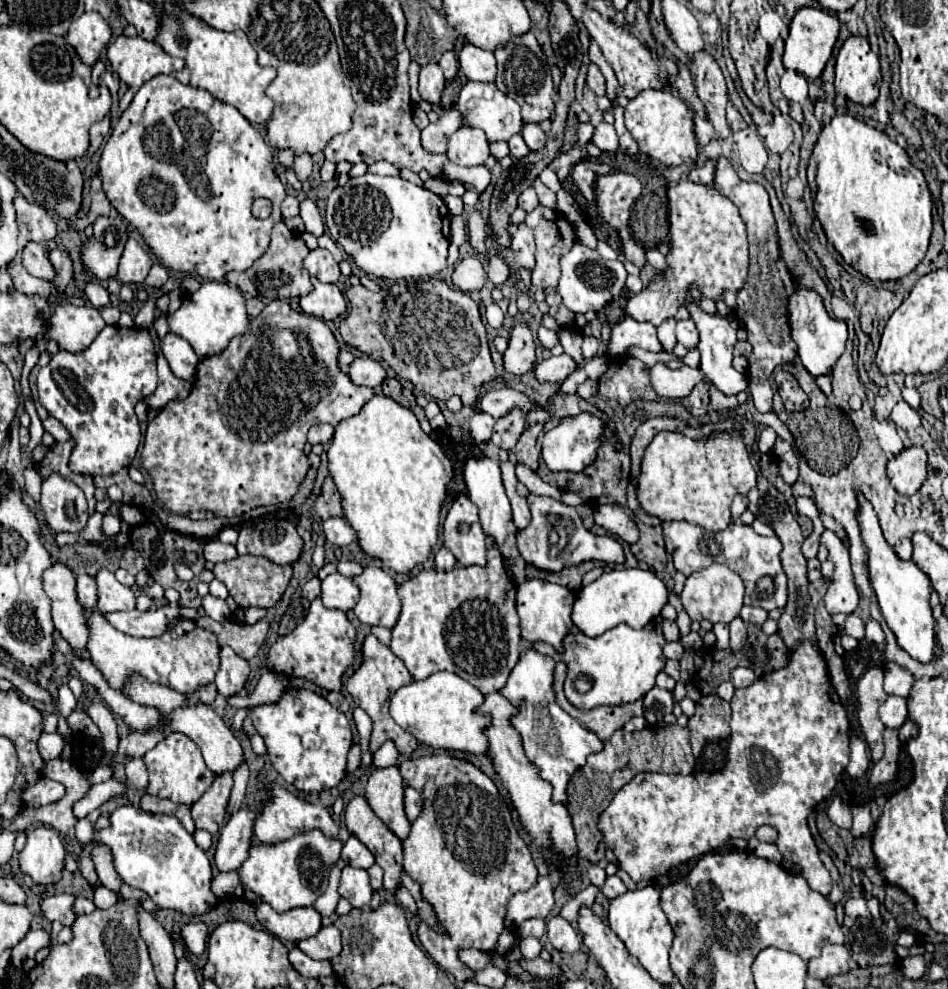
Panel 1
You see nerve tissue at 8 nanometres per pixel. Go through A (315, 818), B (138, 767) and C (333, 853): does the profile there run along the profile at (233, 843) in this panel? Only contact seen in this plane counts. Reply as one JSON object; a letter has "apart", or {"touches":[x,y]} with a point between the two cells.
{"A":{"touches":[255,823]},"B":"apart","C":{"touches":[247,857]}}

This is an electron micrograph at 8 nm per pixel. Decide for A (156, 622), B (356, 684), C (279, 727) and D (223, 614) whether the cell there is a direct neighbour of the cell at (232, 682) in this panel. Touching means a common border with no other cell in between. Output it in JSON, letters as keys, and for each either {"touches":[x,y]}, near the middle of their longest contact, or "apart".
{"A":"apart","B":"apart","C":"apart","D":"apart"}

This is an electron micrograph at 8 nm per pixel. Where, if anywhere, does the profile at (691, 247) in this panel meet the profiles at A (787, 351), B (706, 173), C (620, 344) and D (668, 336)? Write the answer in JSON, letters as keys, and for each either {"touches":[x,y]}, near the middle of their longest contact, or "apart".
{"A":{"touches":[745,228]},"B":{"touches":[698,182]},"C":{"touches":[641,320]},"D":{"touches":[663,321]}}

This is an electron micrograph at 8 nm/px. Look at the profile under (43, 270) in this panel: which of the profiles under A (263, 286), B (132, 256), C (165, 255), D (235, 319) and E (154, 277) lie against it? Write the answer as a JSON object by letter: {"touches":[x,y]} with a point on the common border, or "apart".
{"A":"apart","B":"apart","C":"apart","D":"apart","E":"apart"}

